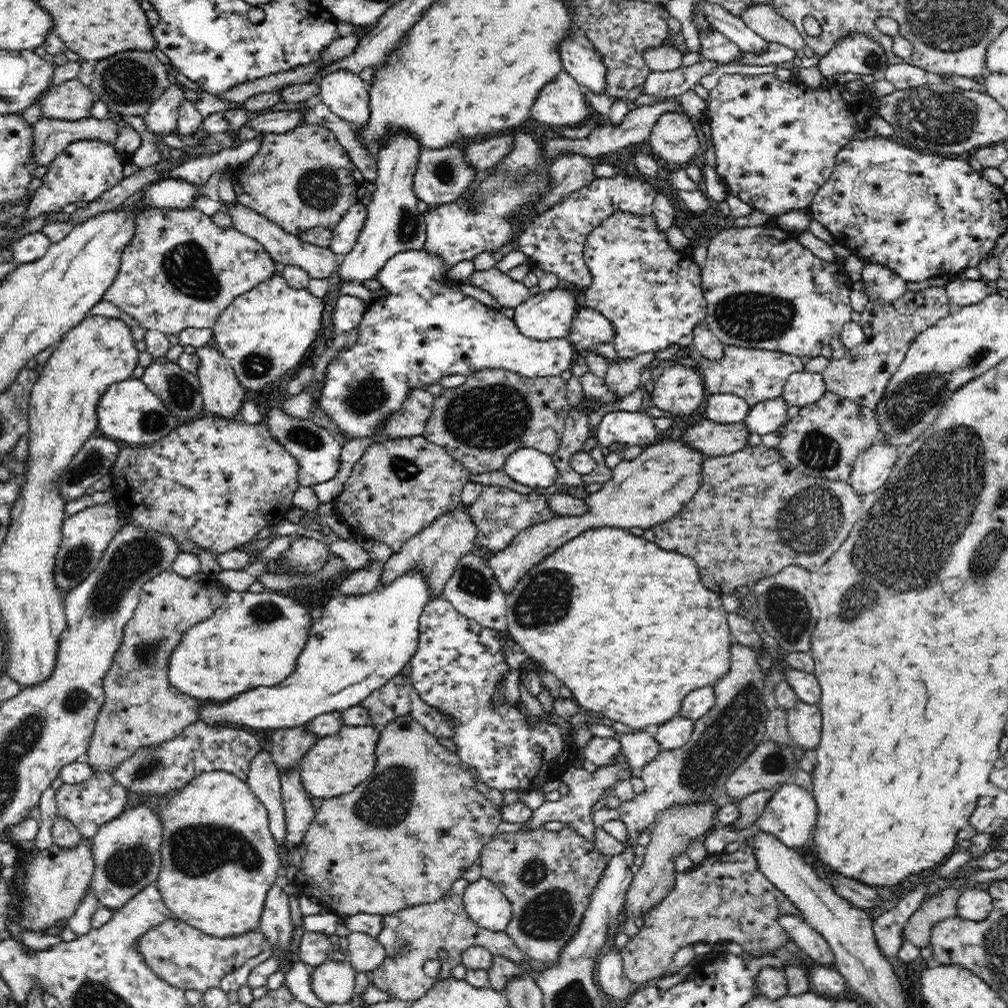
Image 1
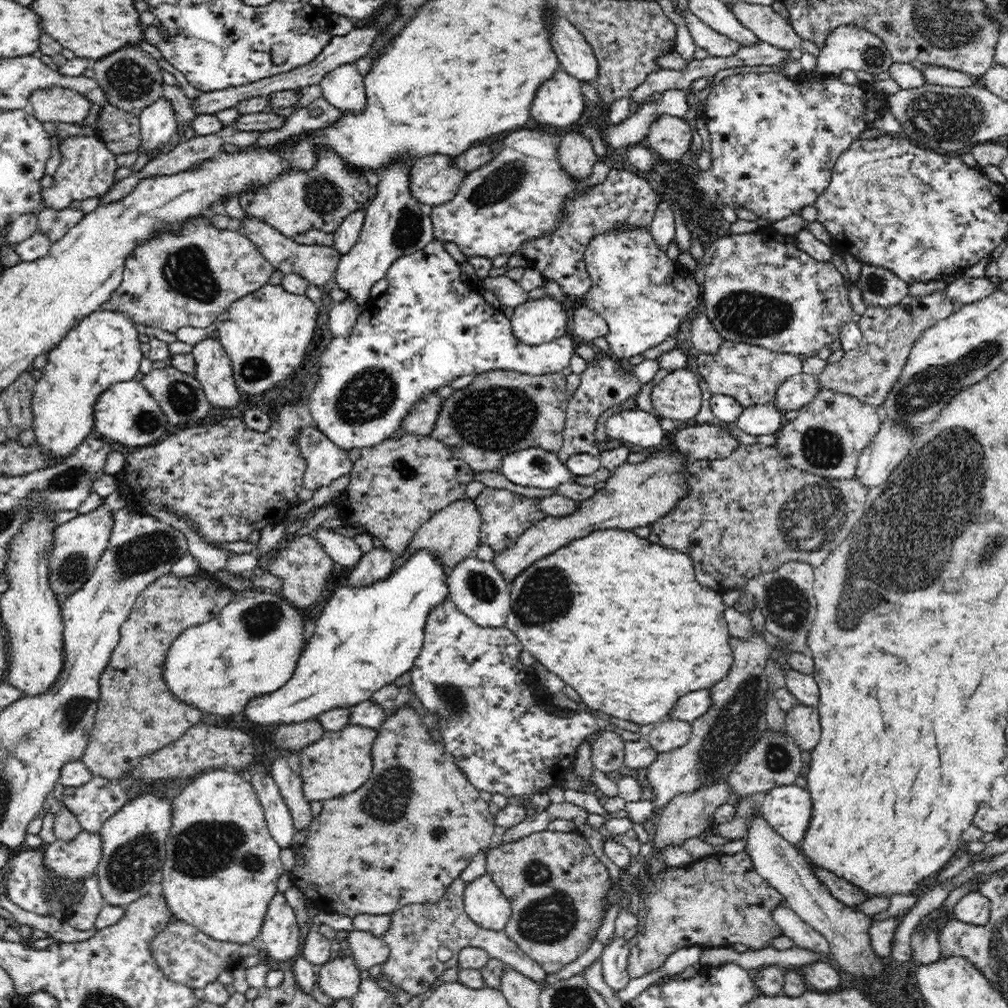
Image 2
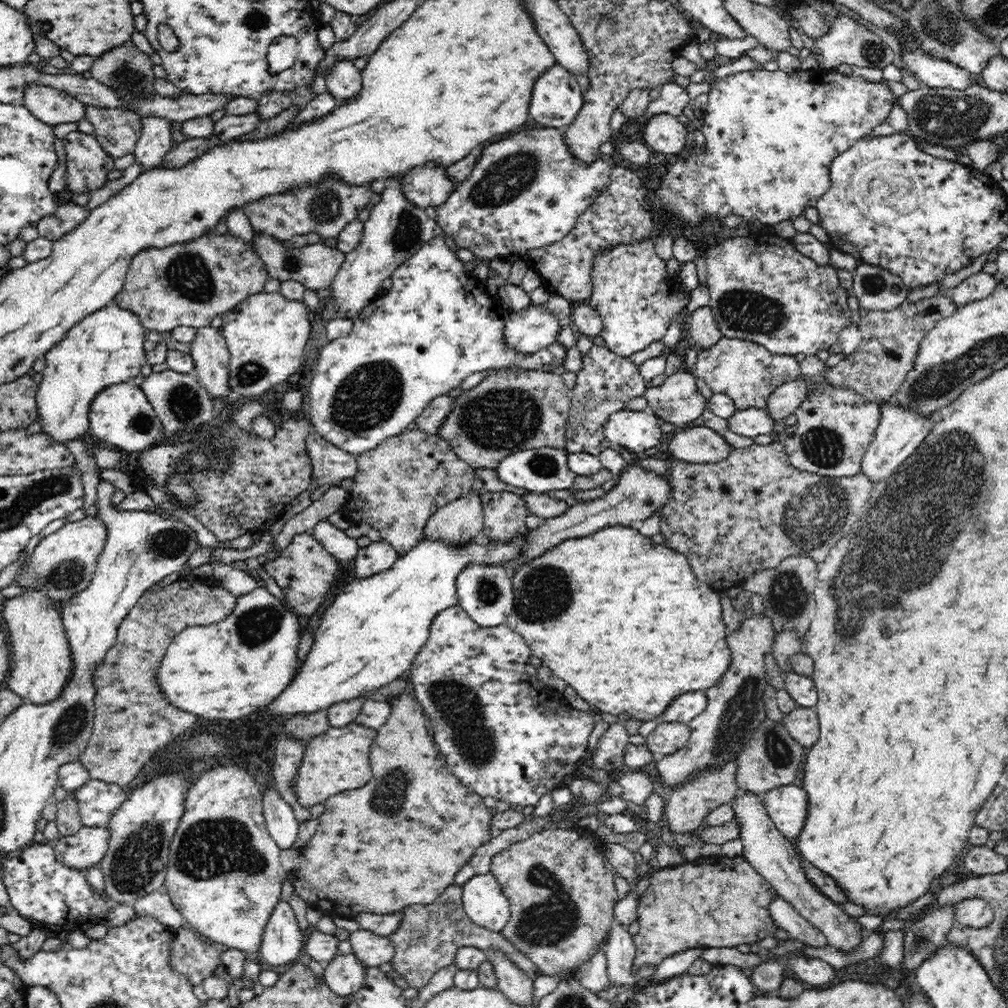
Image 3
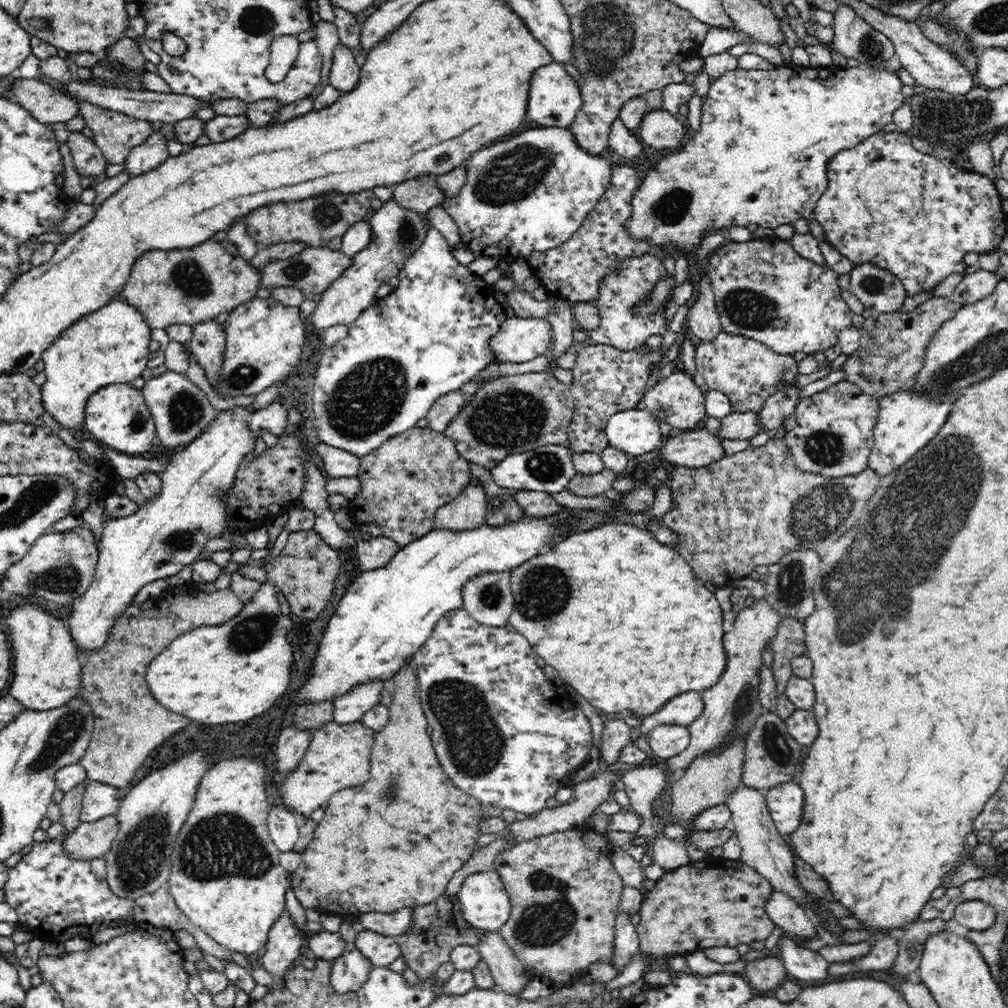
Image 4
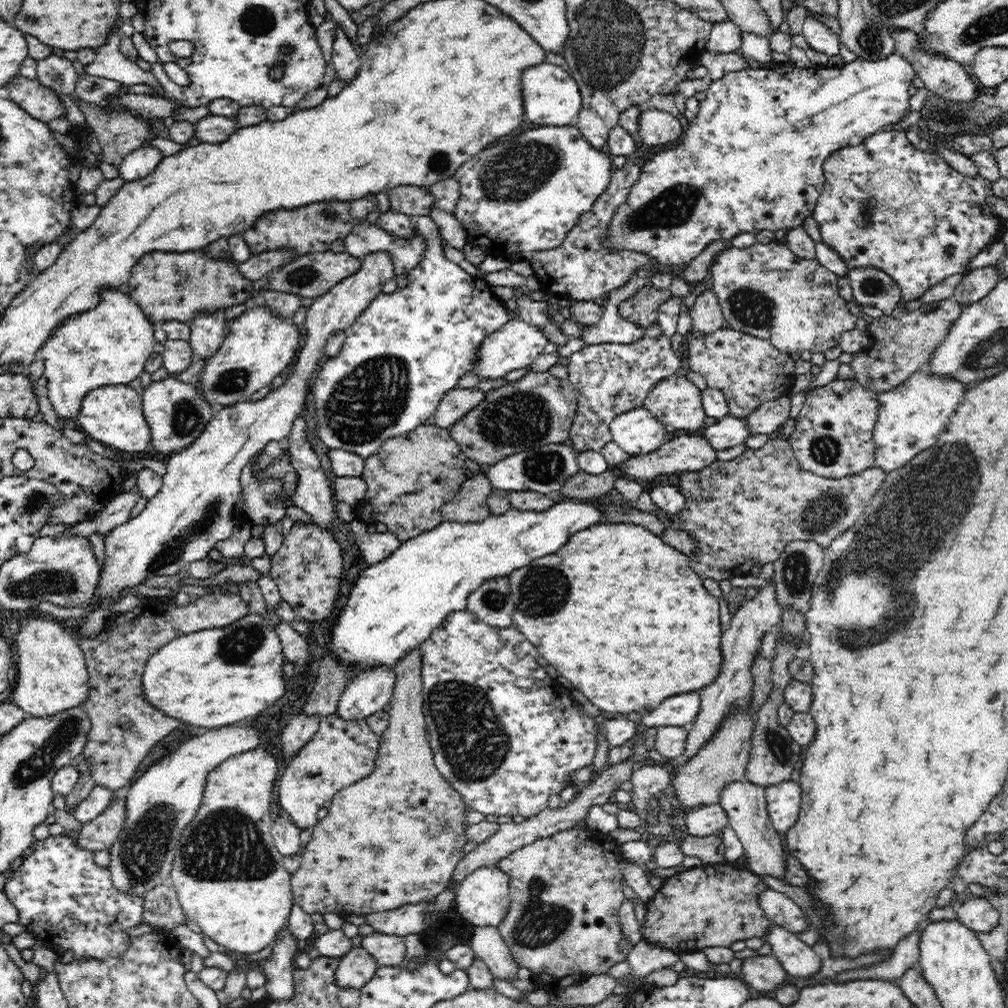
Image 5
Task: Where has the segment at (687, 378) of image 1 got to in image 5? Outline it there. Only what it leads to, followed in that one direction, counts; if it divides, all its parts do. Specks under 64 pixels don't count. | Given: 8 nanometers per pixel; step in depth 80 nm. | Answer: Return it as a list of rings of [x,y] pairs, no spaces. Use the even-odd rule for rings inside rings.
[[[671,375],[648,392],[643,408],[660,423],[678,430],[696,430],[706,426],[701,390],[684,376]]]

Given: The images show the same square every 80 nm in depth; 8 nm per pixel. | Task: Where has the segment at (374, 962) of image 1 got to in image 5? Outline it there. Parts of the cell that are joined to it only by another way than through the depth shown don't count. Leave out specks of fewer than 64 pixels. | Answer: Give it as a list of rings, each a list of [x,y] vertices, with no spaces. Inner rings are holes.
[[[373,931],[372,934],[368,934],[368,936],[362,935],[362,938],[362,948],[369,952],[379,966],[394,967],[400,966],[400,964],[403,962],[406,955],[406,945],[404,945],[403,937]]]

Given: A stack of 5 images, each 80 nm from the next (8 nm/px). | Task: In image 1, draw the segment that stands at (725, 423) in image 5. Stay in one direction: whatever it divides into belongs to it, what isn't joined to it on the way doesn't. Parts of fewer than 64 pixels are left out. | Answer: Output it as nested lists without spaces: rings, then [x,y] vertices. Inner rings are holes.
[[[781,398],[764,400],[750,408],[747,418],[743,423],[748,430],[754,434],[770,434],[780,430],[780,426],[784,426],[786,418],[788,418],[788,405]]]

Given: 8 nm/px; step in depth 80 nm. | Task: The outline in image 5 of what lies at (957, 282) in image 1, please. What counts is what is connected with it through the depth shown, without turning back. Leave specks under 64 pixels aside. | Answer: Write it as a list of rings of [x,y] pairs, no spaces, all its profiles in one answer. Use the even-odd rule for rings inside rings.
[[[990,265],[967,271],[960,277],[952,298],[962,306],[984,298],[1002,278],[998,266]]]

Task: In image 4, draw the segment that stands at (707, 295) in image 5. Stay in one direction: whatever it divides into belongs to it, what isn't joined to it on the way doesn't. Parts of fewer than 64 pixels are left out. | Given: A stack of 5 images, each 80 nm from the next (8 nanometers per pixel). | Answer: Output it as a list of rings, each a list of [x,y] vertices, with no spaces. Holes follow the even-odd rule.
[[[707,275],[701,276],[698,288],[698,298],[686,316],[688,332],[696,342],[712,342],[722,329],[720,317],[717,316],[716,301],[713,300],[711,282]]]

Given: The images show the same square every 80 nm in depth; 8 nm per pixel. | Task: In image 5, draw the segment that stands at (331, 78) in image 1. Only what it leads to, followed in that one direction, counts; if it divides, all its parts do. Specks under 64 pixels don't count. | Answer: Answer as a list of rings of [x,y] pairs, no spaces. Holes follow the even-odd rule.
[[[338,25],[331,57],[335,77],[338,77],[342,81],[342,84],[347,85],[353,78],[356,78],[361,65],[361,59],[362,57],[356,53],[352,41],[346,37],[344,29]]]

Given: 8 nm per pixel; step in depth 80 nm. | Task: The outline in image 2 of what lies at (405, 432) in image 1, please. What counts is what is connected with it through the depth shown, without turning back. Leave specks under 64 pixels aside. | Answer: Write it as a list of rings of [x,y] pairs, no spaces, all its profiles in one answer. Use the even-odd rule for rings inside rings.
[[[437,393],[422,394],[420,400],[413,404],[410,412],[402,419],[399,427],[405,433],[429,436],[437,416],[440,415],[444,400],[445,398],[440,397]]]

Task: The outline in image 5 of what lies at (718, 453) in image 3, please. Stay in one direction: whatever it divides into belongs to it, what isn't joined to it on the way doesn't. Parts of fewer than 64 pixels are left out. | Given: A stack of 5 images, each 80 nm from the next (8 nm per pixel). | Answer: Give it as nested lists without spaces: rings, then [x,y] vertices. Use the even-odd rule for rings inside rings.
[[[682,435],[665,442],[660,448],[648,454],[638,453],[630,455],[621,465],[610,468],[618,478],[629,479],[642,484],[654,482],[659,476],[672,476],[684,473],[686,470],[697,471],[703,469],[704,466],[711,465],[716,461],[715,447],[711,445],[707,438],[703,435]]]

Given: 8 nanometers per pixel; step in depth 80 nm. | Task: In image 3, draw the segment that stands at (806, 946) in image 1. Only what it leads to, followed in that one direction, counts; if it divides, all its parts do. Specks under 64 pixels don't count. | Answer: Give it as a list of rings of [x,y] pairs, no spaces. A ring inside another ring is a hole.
[[[779,895],[769,906],[769,913],[779,928],[785,930],[790,938],[796,938],[805,946],[814,948],[822,948],[821,946],[827,944],[827,938],[821,934],[820,929],[817,929],[810,921],[804,920],[804,917],[800,916],[791,904]]]

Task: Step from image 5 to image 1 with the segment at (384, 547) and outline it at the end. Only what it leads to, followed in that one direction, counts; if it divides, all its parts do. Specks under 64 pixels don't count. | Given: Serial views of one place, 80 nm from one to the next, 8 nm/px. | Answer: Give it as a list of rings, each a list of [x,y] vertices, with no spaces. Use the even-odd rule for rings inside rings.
[[[371,560],[364,568],[352,570],[342,581],[339,592],[344,595],[368,594],[378,588],[380,576],[384,572],[384,562]]]

